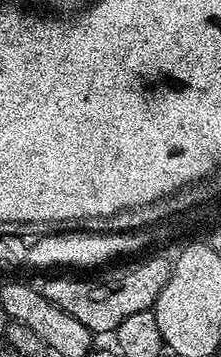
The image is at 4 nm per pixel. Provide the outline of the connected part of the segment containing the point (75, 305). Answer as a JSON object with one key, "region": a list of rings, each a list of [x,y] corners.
{"region":[[[167,258],[165,259],[145,259],[142,261],[142,263],[131,263],[135,261],[129,261],[125,264],[126,267],[119,267],[121,265],[114,266],[112,269],[114,271],[109,271],[106,273],[106,275],[99,275],[103,273],[97,273],[93,276],[94,279],[49,279],[46,281],[45,284],[40,284],[39,289],[43,293],[43,297],[47,297],[47,301],[51,301],[55,305],[59,305],[59,309],[63,309],[66,311],[67,314],[69,314],[71,317],[75,317],[75,321],[80,321],[83,325],[87,325],[87,329],[89,331],[92,331],[96,333],[98,336],[105,335],[108,333],[116,332],[117,327],[119,325],[123,325],[124,319],[127,317],[132,317],[135,313],[143,313],[144,311],[150,310],[152,308],[153,304],[157,302],[157,298],[159,297],[159,293],[163,293],[163,285],[167,285],[167,281],[171,277],[171,273],[173,272],[173,264],[170,262],[170,260]]]}

